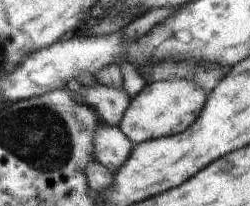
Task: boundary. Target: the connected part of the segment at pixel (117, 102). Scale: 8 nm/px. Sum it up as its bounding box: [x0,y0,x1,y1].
[78,83,130,127]

